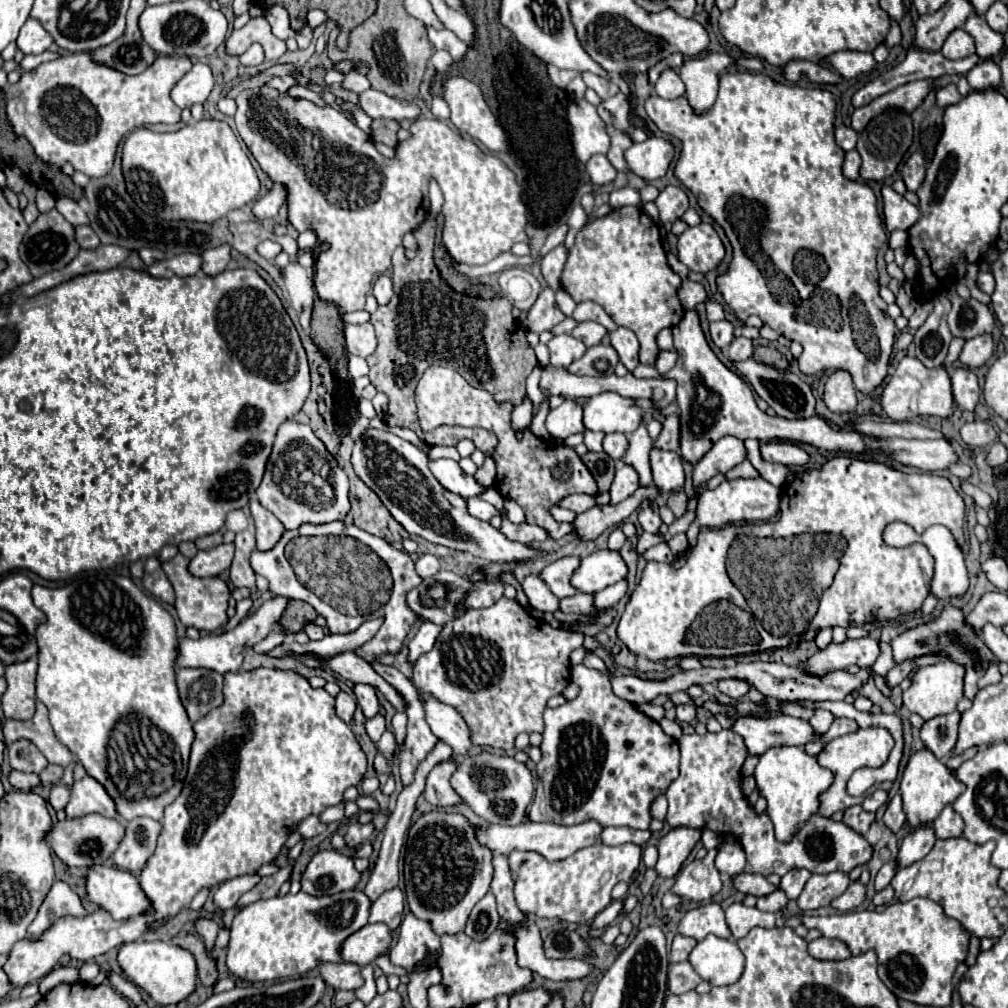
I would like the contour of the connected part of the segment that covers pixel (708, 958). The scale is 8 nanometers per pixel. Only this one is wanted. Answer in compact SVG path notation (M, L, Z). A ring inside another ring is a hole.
M710 934L690 952L690 964L712 986L730 986L744 972L744 954L736 940L722 940Z

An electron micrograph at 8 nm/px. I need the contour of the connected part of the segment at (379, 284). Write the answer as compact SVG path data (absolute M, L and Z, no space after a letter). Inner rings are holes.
M386 274L376 278L376 282L374 282L374 298L378 300L380 306L388 304L388 300L392 298L392 280Z

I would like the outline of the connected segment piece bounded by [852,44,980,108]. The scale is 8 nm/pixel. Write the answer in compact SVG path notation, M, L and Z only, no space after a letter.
M912 44L908 54L906 54L906 60L900 66L896 66L896 68L888 70L886 74L878 76L876 80L868 82L864 88L860 88L852 96L852 104L854 104L854 108L866 106L872 100L876 100L878 96L898 88L900 84L912 82L912 80L940 78L944 74L948 74L948 76L966 74L972 66L978 64L978 60L980 58L976 54L968 56L964 60L948 60L940 52L926 52L926 50L920 50L918 46Z

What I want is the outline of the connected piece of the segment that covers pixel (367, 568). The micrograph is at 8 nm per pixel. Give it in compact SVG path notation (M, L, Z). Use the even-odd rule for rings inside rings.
M328 522L328 524L318 524L318 526L304 524L304 526L296 528L296 530L286 530L284 536L278 540L276 548L270 548L268 552L254 550L252 556L250 556L250 564L252 564L252 570L256 574L264 576L270 582L270 592L274 592L276 596L286 596L290 600L304 600L304 602L308 602L316 610L316 614L326 618L328 628L330 628L332 634L352 632L362 622L378 618L378 616L384 616L384 624L378 630L378 634L368 644L364 644L362 648L356 650L356 654L360 654L368 662L376 660L384 652L392 652L392 654L398 652L402 642L404 642L404 638L406 638L406 634L408 634L408 630L410 630L410 626L418 620L418 616L406 606L406 594L414 586L418 586L422 582L422 578L414 570L412 558L406 552L396 550L384 538L372 536L372 534L368 534L368 532L364 532L364 530L356 528L356 526L348 526L344 522ZM286 542L288 542L288 560L284 556L284 544Z

